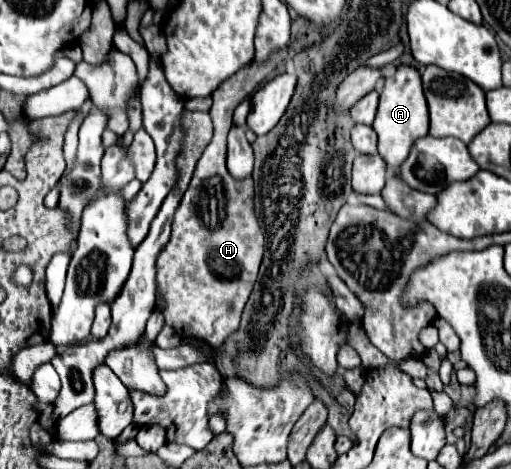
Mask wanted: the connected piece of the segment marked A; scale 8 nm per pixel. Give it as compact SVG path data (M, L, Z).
M400 65L396 67L393 77L386 77L382 93L380 93L380 105L378 113L374 119L374 131L378 133L378 153L386 161L388 169L400 177L398 169L410 155L410 149L416 139L426 137L428 133L428 105L422 93L422 83L420 83L420 73L410 67L410 65Z

